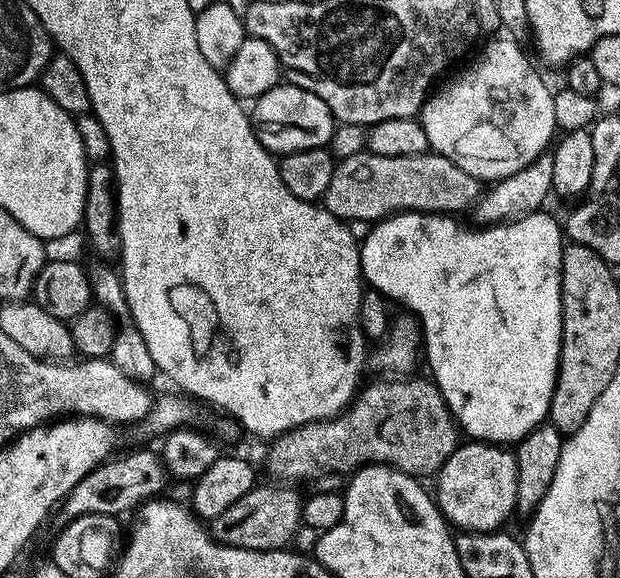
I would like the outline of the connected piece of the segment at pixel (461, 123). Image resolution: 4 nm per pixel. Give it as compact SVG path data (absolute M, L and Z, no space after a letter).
M502 37L491 38L494 40L479 53L478 60L443 91L435 90L420 112L430 151L448 157L480 181L497 181L524 169L551 146L556 135L551 88L546 88L515 40L498 38Z

